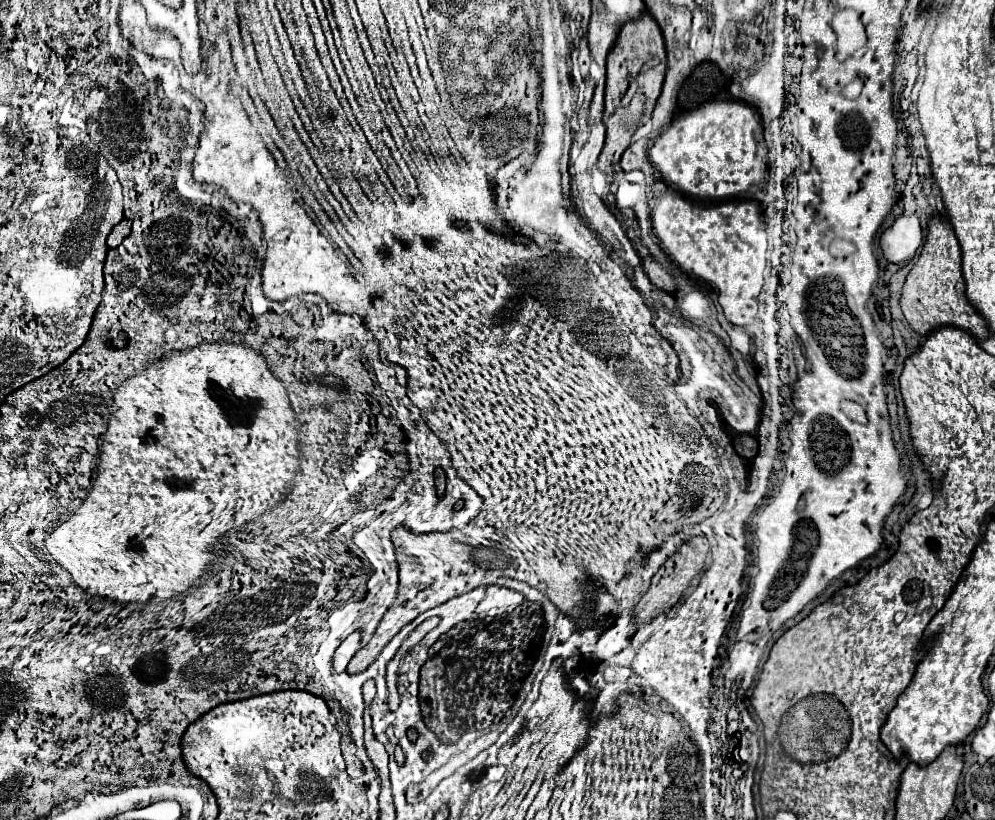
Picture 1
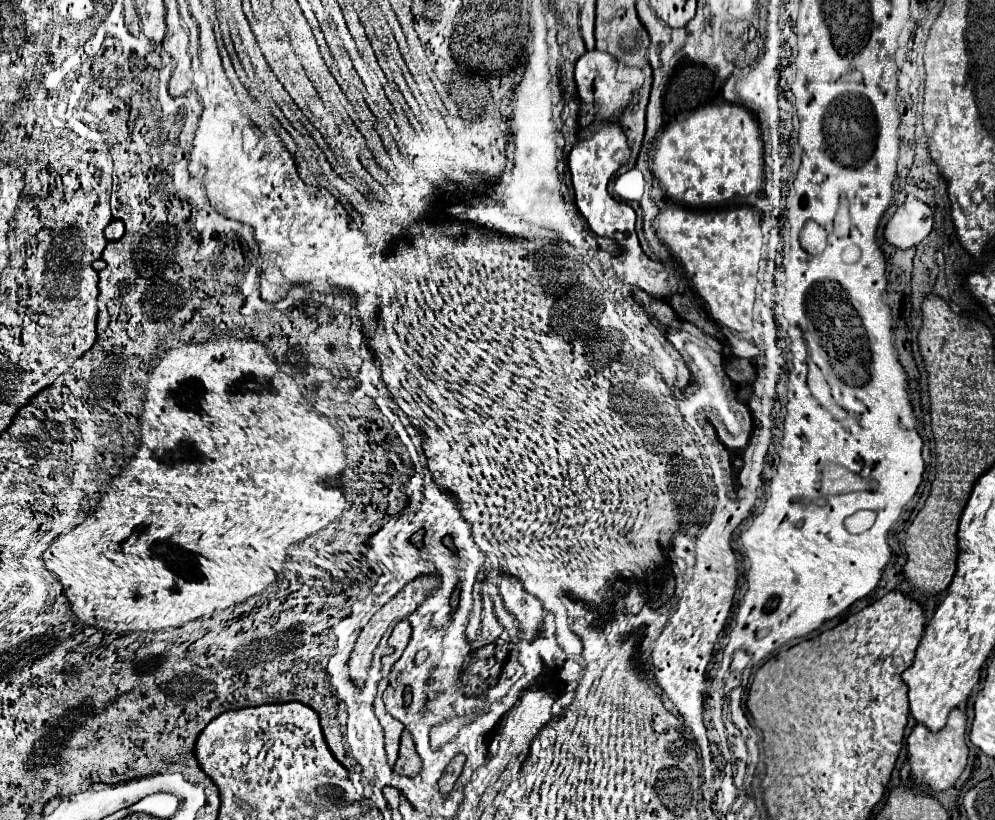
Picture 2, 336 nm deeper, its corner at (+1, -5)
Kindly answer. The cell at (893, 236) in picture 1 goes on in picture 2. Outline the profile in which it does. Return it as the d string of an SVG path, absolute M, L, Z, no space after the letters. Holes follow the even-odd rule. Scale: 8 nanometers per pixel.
M906 200L884 228L888 244L908 250L918 246L932 230L932 210L920 200Z

